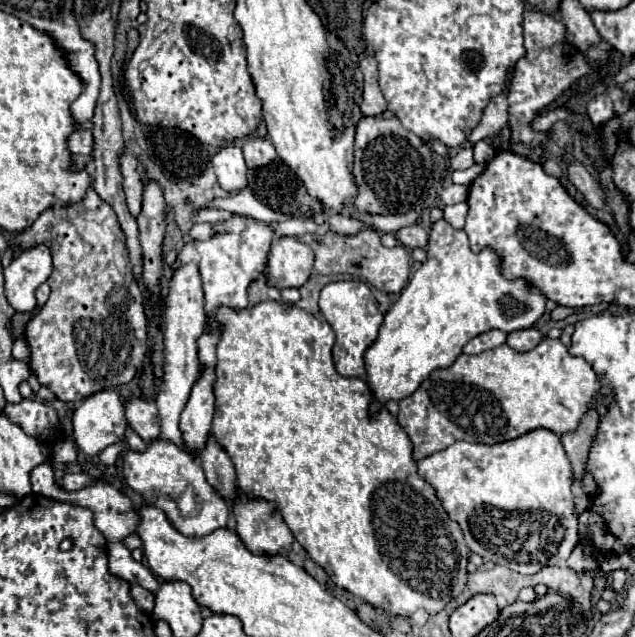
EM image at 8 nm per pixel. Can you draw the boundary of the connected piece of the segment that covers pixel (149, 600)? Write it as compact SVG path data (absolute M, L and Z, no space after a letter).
M133 585L131 587L131 597L139 605L139 609L143 609L147 615L151 615L151 609L155 605L155 595L151 591L147 591L147 589L139 587L139 585Z

